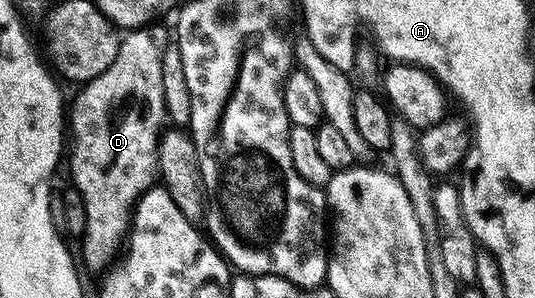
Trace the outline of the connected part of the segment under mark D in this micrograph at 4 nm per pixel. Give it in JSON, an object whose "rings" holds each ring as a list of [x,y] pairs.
{"rings":[[[153,22],[151,24],[145,24],[144,27],[142,28],[131,28],[129,31],[125,33],[120,39],[120,50],[116,50],[116,58],[112,62],[112,66],[108,66],[108,70],[104,70],[104,74],[100,74],[96,78],[92,78],[91,80],[85,81],[81,85],[82,88],[78,92],[78,97],[75,98],[74,100],[74,109],[71,110],[69,109],[68,112],[68,128],[70,131],[70,128],[72,131],[74,131],[74,153],[71,154],[70,156],[70,176],[72,179],[74,179],[74,184],[73,187],[76,189],[76,191],[81,194],[82,196],[82,201],[84,202],[84,214],[86,215],[86,231],[82,233],[80,237],[80,243],[82,243],[82,260],[81,263],[85,265],[84,263],[87,264],[87,266],[92,269],[92,270],[106,270],[111,267],[115,263],[116,257],[119,255],[120,249],[123,247],[124,244],[124,239],[127,237],[128,231],[130,229],[130,222],[134,214],[134,206],[135,203],[138,199],[139,196],[142,196],[143,194],[146,193],[150,188],[155,187],[156,184],[156,177],[158,176],[158,138],[160,135],[160,131],[163,129],[164,123],[162,124],[162,120],[165,121],[167,119],[167,114],[166,114],[166,103],[164,102],[164,81],[162,79],[162,76],[160,75],[160,70],[162,69],[162,59],[164,58],[164,50],[166,49],[166,45],[171,43],[172,40],[172,32],[170,29],[170,32],[168,29],[165,28],[164,25],[162,25],[162,22]]]}

